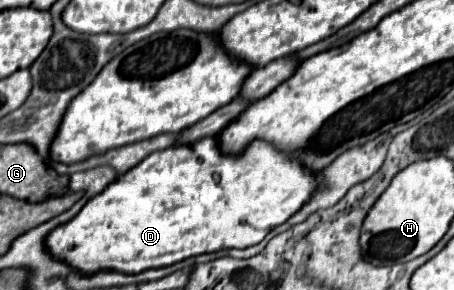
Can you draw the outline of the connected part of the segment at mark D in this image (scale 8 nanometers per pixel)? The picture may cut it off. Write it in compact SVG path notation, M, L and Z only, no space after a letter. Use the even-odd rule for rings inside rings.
M210 136L196 144L178 144L152 152L138 166L118 176L102 194L88 200L76 218L56 228L48 236L46 246L56 258L84 274L98 270L138 274L148 268L182 262L190 256L260 244L272 228L288 222L308 204L320 186L322 182L316 170L304 168L304 164L296 164L296 160L288 160L288 156L280 156L280 152L276 152L272 144L264 144L264 140L254 140L240 156L224 156L220 154L218 138Z

